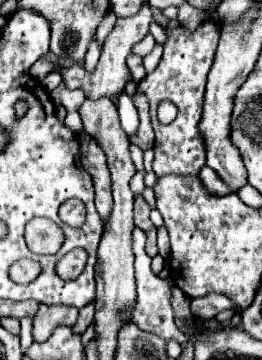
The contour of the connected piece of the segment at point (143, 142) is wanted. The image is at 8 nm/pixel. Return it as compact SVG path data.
M137 92L137 96L135 96L133 102L135 102L137 110L139 110L139 120L141 120L141 124L139 124L139 134L137 134L137 136L130 136L129 140L131 144L135 144L145 151L147 148L152 148L155 141L155 132L149 113L149 104L147 104L147 98L141 96L139 92Z

